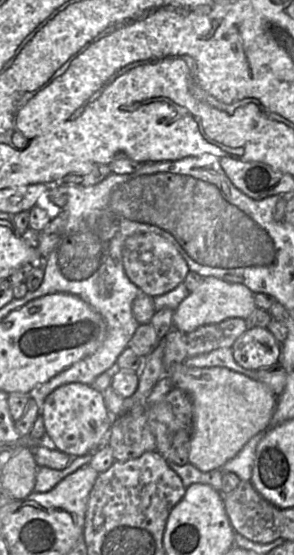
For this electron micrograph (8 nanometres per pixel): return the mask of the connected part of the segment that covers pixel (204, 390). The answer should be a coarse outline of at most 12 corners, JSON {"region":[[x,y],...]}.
{"region":[[173,366],[193,402],[189,463],[221,469],[278,396],[225,367]]}

